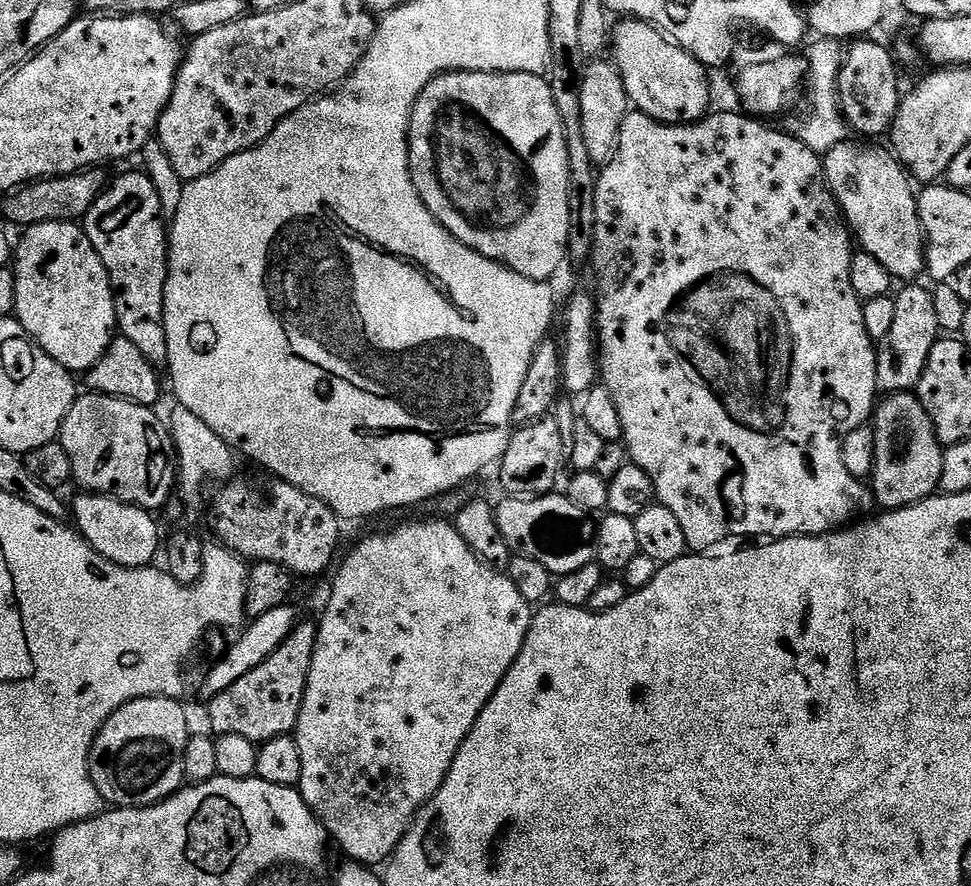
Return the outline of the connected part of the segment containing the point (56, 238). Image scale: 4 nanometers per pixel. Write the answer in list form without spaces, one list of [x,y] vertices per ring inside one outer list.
[[[55,220],[49,224],[33,224],[14,248],[14,271],[16,274],[15,319],[28,331],[43,352],[50,354],[54,362],[73,374],[87,374],[96,365],[98,358],[106,354],[114,339],[116,327],[116,293],[108,277],[98,250],[90,242],[83,227],[76,222]]]

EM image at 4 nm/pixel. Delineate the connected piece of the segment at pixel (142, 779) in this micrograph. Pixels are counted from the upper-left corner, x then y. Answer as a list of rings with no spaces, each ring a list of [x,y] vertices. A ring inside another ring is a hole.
[[[170,696],[138,698],[123,704],[102,725],[92,743],[88,765],[90,778],[105,805],[114,808],[149,808],[185,787],[182,762],[186,758],[186,742],[190,729],[188,716],[180,703],[179,699]]]

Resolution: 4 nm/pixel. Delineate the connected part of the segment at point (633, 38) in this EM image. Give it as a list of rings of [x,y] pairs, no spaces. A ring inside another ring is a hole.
[[[621,19],[611,35],[610,52],[616,55],[614,67],[620,71],[624,89],[635,111],[644,112],[663,124],[695,124],[709,115],[708,103],[712,100],[712,88],[708,85],[709,69],[659,28],[645,20]]]

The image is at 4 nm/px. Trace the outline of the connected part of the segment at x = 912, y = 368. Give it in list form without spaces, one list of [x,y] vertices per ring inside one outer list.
[[[904,286],[900,293],[895,293],[894,326],[890,326],[890,334],[886,334],[886,338],[878,344],[876,387],[884,394],[915,389],[930,358],[930,350],[942,332],[938,314],[934,314],[932,292],[929,289],[910,287],[914,286]]]

